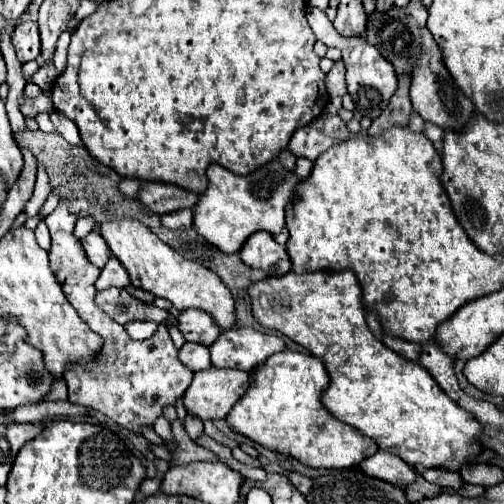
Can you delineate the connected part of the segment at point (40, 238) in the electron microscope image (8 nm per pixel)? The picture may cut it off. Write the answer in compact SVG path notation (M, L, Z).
M41 221L35 229L35 235L37 235L37 243L43 247L43 249L49 249L51 247L51 237L49 237L49 229L47 225Z

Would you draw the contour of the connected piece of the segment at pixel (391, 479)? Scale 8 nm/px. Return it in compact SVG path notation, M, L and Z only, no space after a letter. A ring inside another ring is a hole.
M377 451L361 463L369 477L377 477L391 485L409 485L415 481L415 471L393 451Z

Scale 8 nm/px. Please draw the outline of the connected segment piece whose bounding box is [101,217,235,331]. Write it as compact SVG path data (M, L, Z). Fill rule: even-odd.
M127 217L103 223L101 235L113 251L113 255L125 265L133 287L149 291L155 297L167 299L179 311L189 307L201 309L211 315L211 319L221 331L235 327L235 303L231 291L225 287L225 283L221 283L221 279L217 279L217 275L213 275L213 271L195 261L185 259L181 253L165 245L143 223Z

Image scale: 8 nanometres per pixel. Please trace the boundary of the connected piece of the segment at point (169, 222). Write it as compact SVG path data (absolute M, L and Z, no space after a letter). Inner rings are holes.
M181 209L181 211L173 211L169 215L161 217L161 223L169 229L189 229L193 223L193 211L191 209Z

